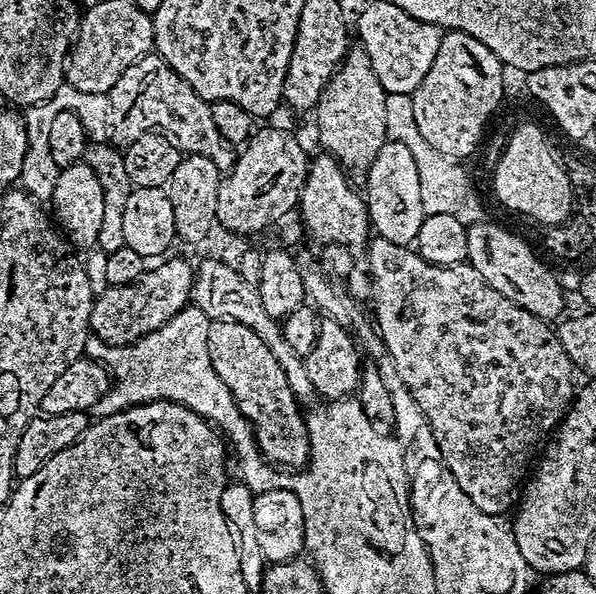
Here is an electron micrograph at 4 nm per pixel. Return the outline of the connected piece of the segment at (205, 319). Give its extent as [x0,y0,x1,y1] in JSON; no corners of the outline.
[85,304,283,493]

